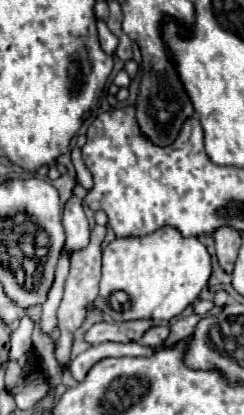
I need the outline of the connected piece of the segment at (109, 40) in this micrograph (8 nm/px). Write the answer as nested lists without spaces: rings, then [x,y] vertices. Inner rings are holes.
[[[98,20],[98,34],[100,34],[100,44],[102,44],[104,52],[114,54],[116,46],[118,46],[118,38],[108,30],[106,22],[102,22],[102,20]]]

